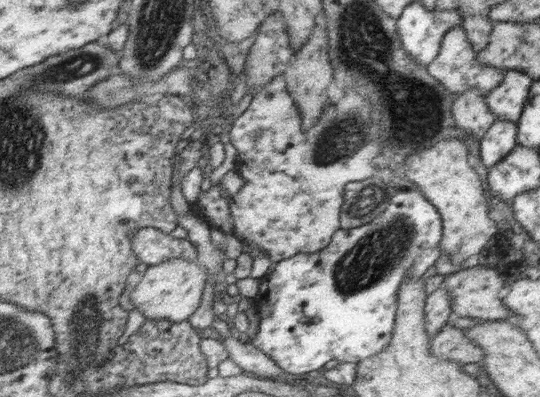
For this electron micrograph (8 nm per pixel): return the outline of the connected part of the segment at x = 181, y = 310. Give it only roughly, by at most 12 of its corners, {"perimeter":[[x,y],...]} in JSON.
{"perimeter":[[149,266],[129,297],[147,320],[179,323],[200,306],[206,269]]}

